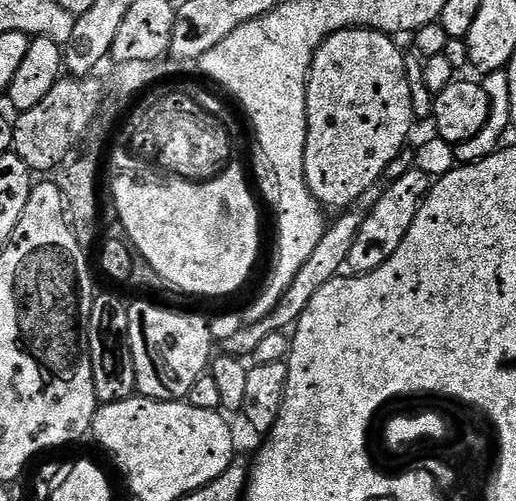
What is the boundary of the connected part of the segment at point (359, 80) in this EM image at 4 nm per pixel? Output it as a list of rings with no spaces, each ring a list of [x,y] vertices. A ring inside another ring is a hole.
[[[344,29],[335,33],[320,47],[316,60],[312,62],[312,74],[308,76],[308,138],[306,139],[306,159],[304,160],[304,174],[308,180],[308,188],[316,196],[321,206],[329,210],[344,211],[355,206],[376,184],[381,183],[391,161],[395,159],[409,144],[408,136],[412,133],[414,110],[412,107],[412,91],[408,82],[409,62],[404,61],[404,53],[395,45],[393,38],[387,33],[380,33],[376,29]]]

